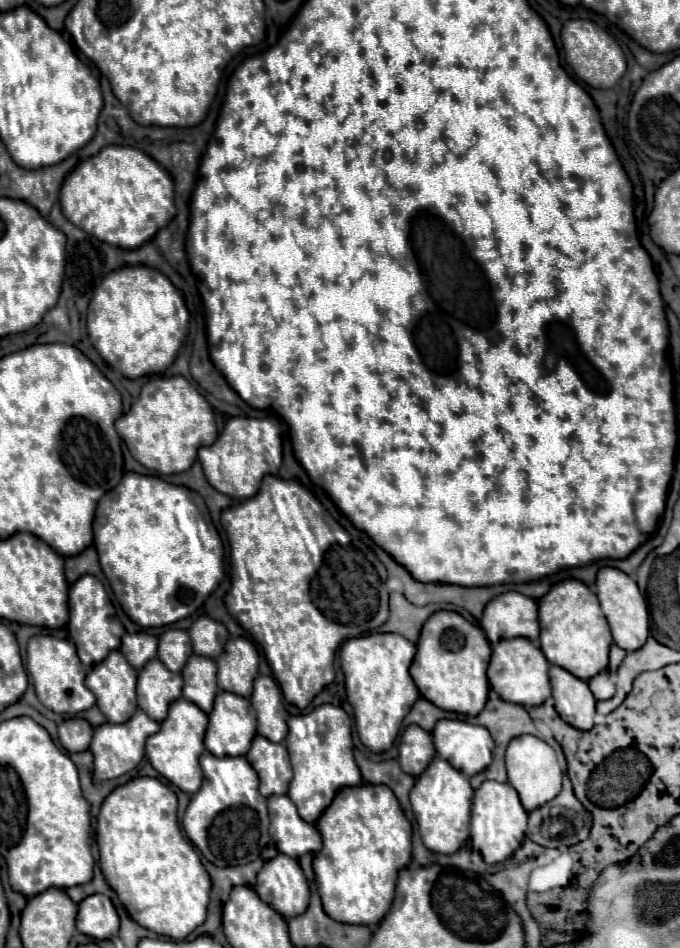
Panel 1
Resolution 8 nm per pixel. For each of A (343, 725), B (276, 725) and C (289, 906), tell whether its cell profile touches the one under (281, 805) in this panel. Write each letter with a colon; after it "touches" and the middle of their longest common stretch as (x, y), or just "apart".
A: touches (297, 810)
B: apart
C: touches (288, 855)

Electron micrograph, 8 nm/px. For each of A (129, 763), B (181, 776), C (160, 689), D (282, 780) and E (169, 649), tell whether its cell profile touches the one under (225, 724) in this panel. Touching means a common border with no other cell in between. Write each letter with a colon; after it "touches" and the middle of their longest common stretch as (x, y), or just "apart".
A: apart
B: touches (205, 732)
C: apart
D: touches (250, 744)
E: apart

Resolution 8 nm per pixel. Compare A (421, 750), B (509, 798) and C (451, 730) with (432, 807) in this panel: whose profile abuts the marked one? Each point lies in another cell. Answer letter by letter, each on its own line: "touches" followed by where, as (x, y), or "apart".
A: touches (427, 767)
B: touches (470, 816)
C: touches (452, 766)

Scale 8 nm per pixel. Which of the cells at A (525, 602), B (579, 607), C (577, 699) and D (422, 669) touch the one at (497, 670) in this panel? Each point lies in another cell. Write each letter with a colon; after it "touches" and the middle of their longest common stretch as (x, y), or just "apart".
A: touches (516, 637)
B: touches (543, 653)
C: touches (549, 681)
D: touches (488, 663)

